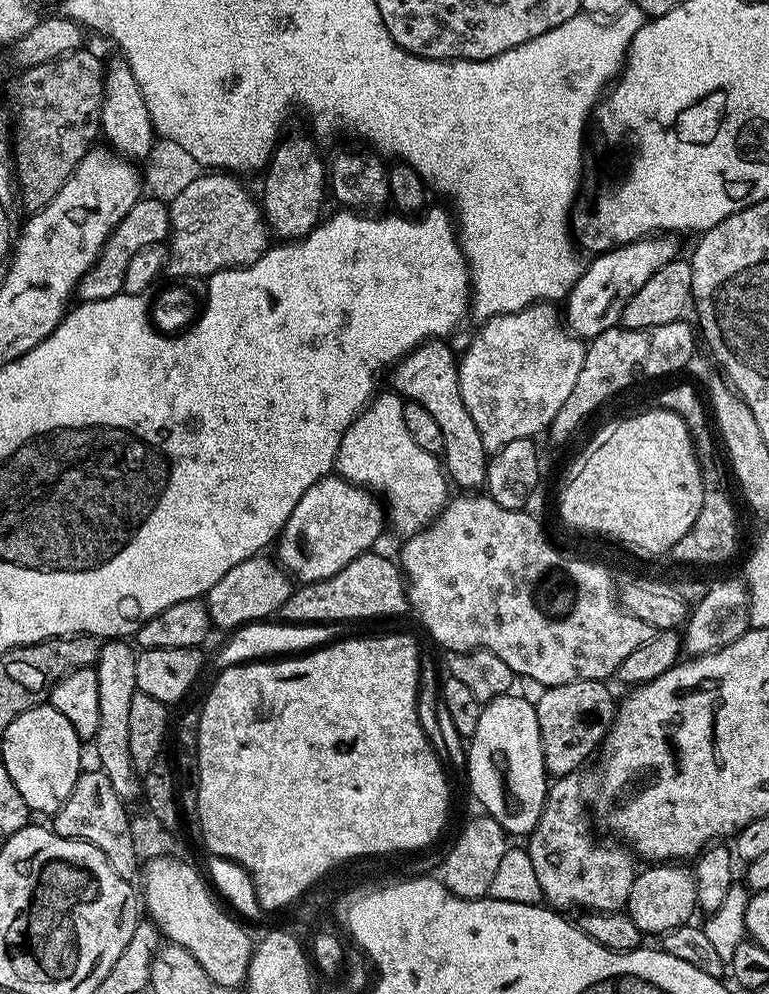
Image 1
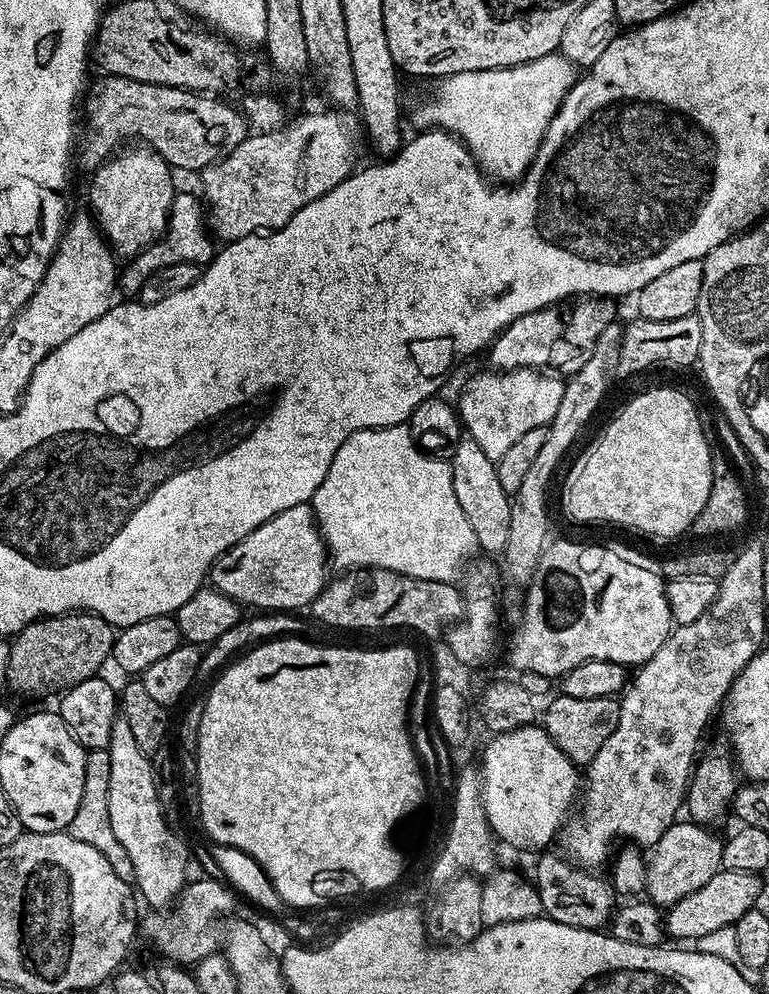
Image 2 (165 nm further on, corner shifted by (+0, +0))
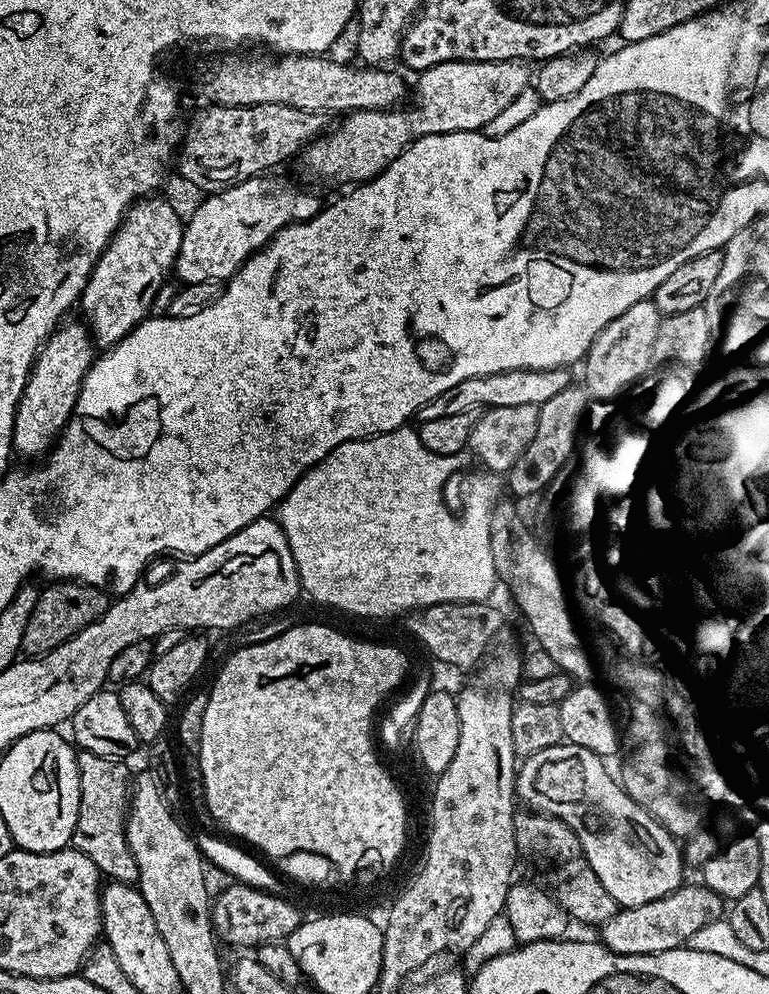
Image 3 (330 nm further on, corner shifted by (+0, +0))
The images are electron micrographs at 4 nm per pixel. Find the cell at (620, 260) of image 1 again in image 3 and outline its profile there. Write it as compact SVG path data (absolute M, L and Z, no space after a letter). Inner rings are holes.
M547 368L541 372L538 370L514 370L513 372L498 372L493 376L466 378L462 382L458 382L458 386L438 394L438 398L426 402L418 409L418 416L420 420L429 420L430 418L446 418L446 414L462 414L462 410L487 410L498 406L539 406L550 402L550 398L554 398L554 394L558 394L558 390L566 390L570 387L568 374L570 374L568 368Z

